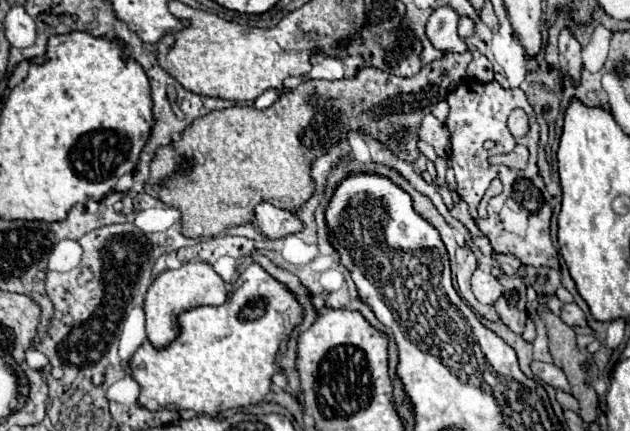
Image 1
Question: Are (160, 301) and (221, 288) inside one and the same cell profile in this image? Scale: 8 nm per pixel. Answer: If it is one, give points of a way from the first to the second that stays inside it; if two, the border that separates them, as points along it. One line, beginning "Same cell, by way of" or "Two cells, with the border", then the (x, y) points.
Same cell, by way of (191, 289)

